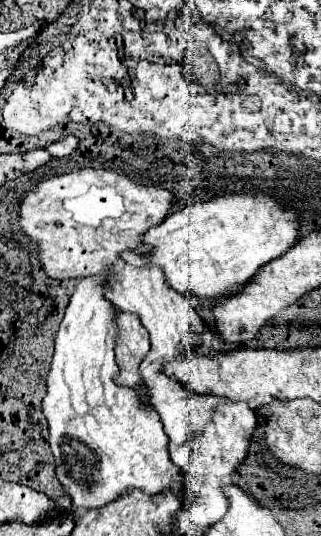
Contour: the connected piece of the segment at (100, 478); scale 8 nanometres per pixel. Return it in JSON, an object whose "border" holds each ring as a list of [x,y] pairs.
{"border":[[[92,276],[78,282],[70,304],[66,308],[66,316],[60,322],[56,334],[56,350],[52,358],[50,372],[46,376],[46,396],[42,400],[42,410],[48,420],[50,432],[50,448],[56,458],[56,476],[64,490],[72,498],[72,510],[82,514],[90,508],[100,508],[116,496],[126,494],[126,490],[140,488],[146,494],[158,494],[160,490],[174,488],[180,498],[186,498],[184,474],[170,460],[168,454],[168,436],[164,434],[164,426],[160,416],[152,406],[142,404],[142,394],[138,390],[118,386],[114,376],[118,366],[114,362],[114,344],[116,344],[116,312],[114,306],[102,294],[102,282],[106,278]]]}

